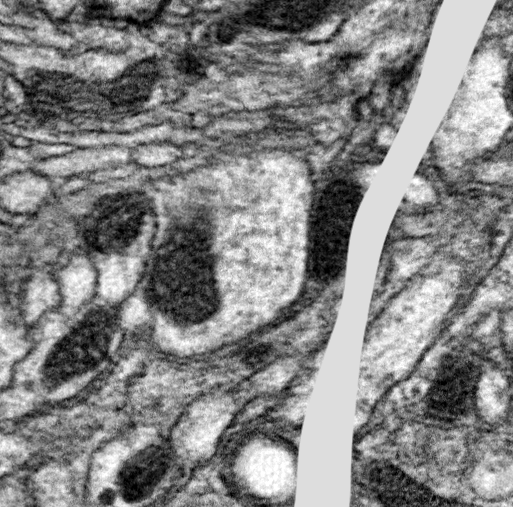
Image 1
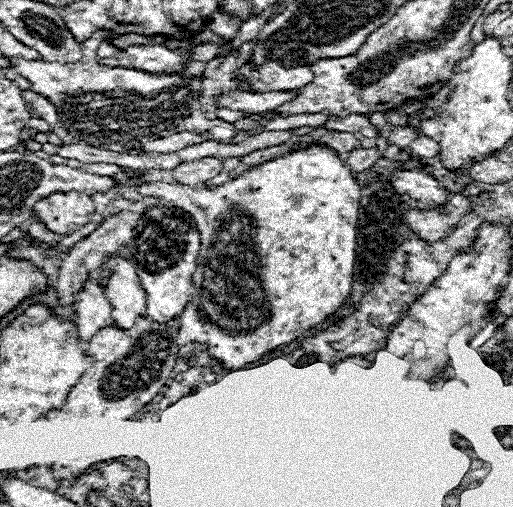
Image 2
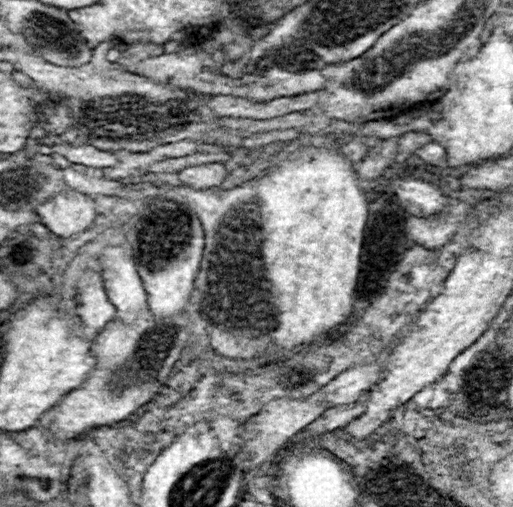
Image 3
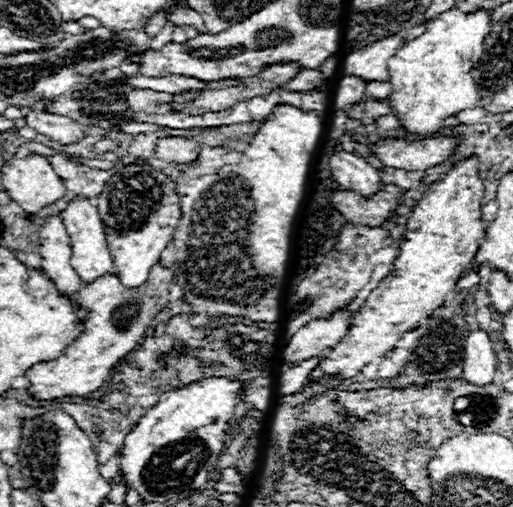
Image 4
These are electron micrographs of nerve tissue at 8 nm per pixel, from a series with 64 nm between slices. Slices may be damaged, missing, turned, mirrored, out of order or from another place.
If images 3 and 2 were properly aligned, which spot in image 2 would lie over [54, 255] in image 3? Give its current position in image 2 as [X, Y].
[50, 251]

